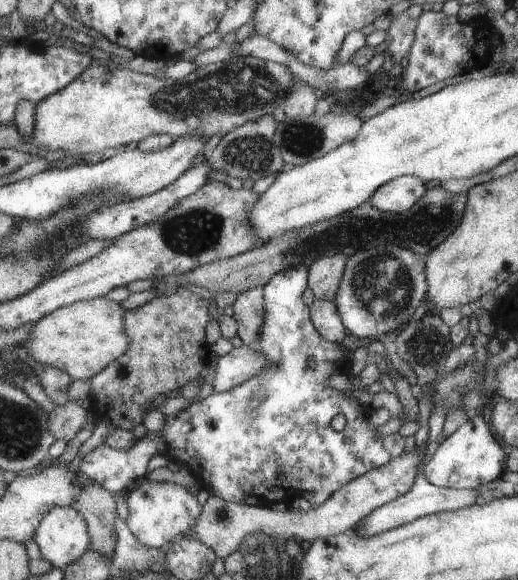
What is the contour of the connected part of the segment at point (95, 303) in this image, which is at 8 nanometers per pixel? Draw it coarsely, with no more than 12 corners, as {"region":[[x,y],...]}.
{"region":[[105,296],[59,308],[23,346],[90,380],[129,348]]}

